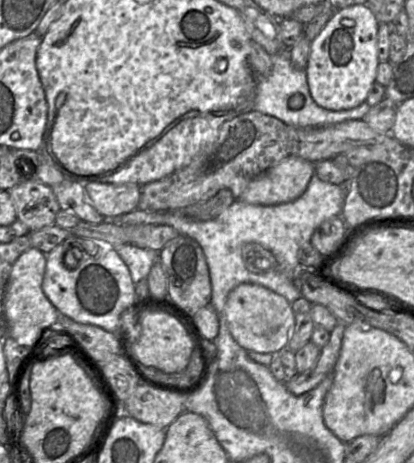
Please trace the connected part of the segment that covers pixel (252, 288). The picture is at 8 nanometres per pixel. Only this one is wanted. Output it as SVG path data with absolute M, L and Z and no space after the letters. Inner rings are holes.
M242 283L229 293L225 311L232 337L245 350L277 355L288 347L295 317L291 304L274 291L258 284Z

